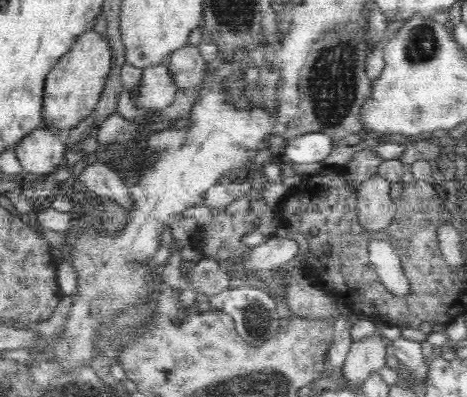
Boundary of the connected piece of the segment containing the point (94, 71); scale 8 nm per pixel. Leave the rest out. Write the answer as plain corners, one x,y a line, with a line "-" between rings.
86,31
78,35
70,51
60,57
52,72
45,79
42,125
50,123
57,133
64,136
70,129
74,129
84,117
88,117
97,106
112,62
108,39
104,41
102,35
94,31

